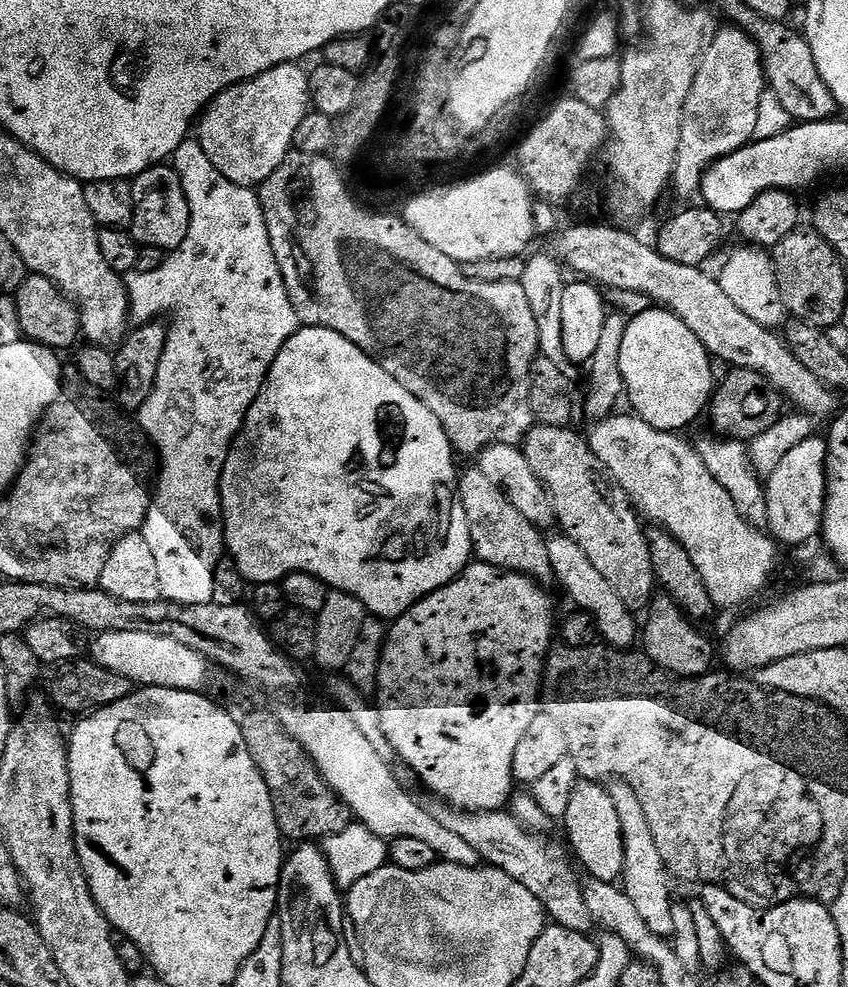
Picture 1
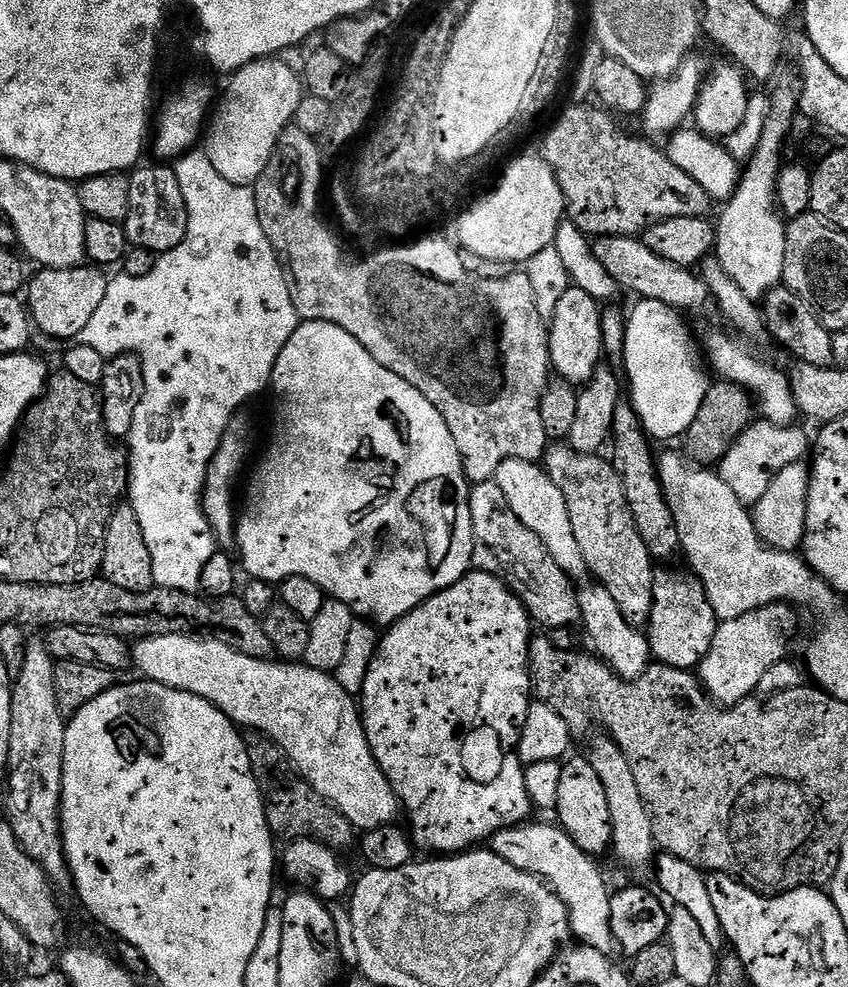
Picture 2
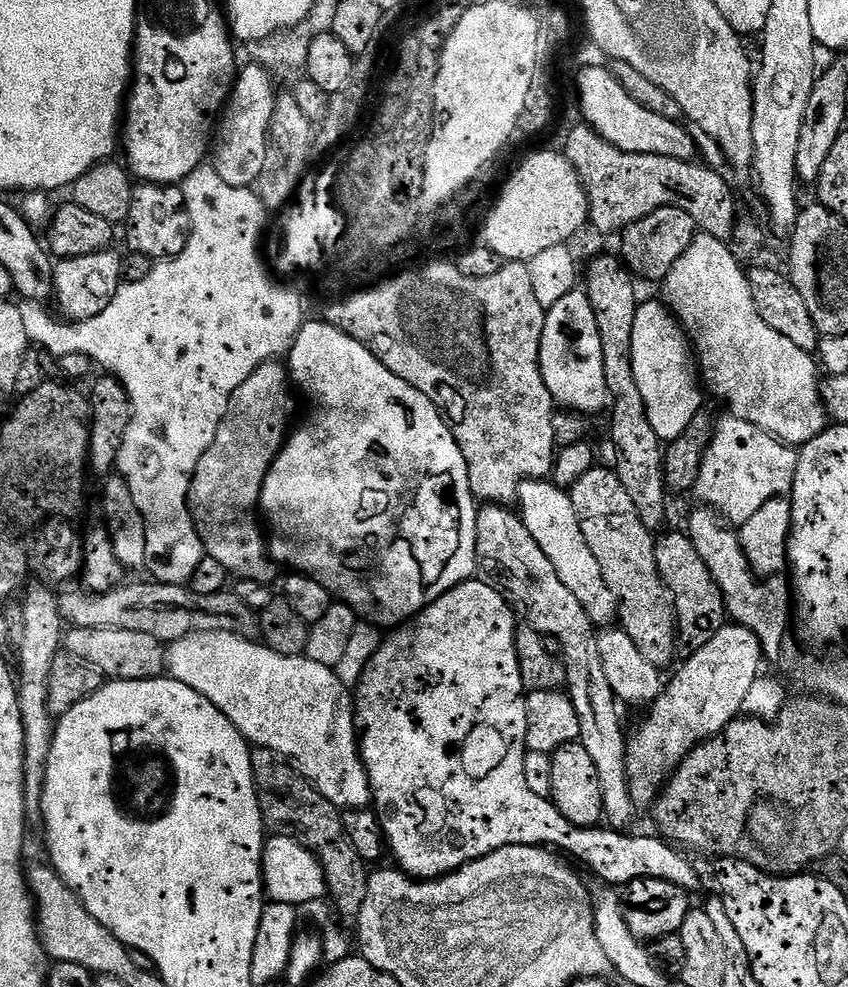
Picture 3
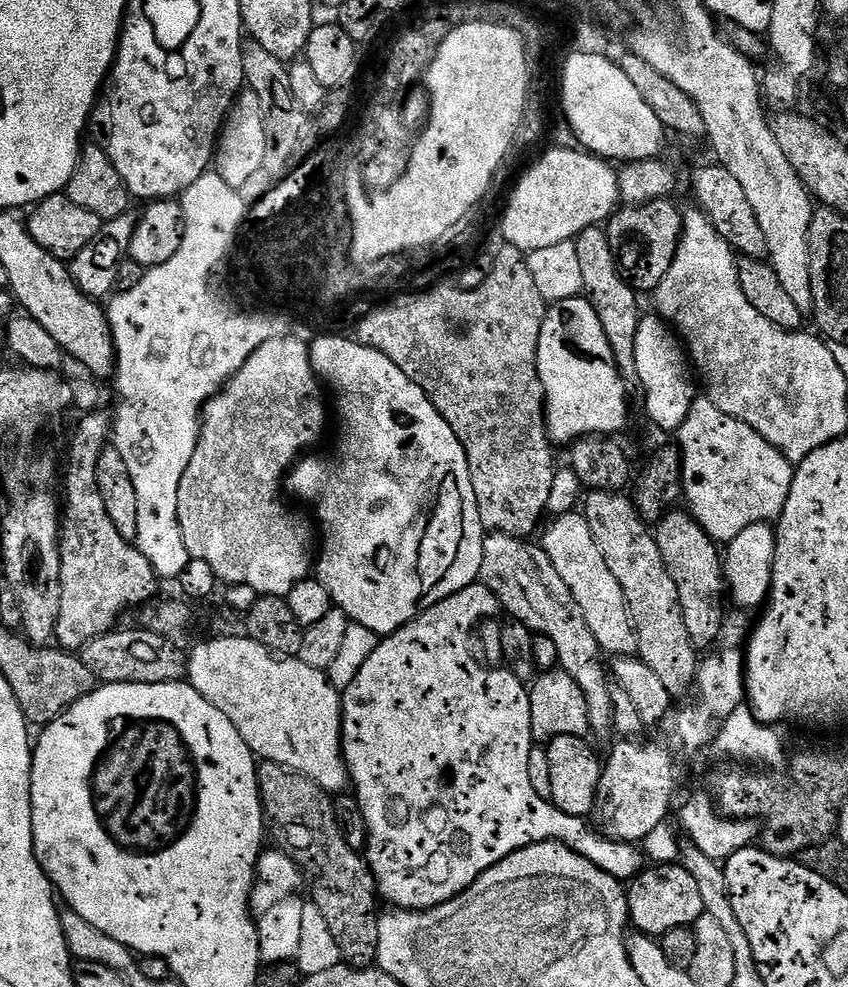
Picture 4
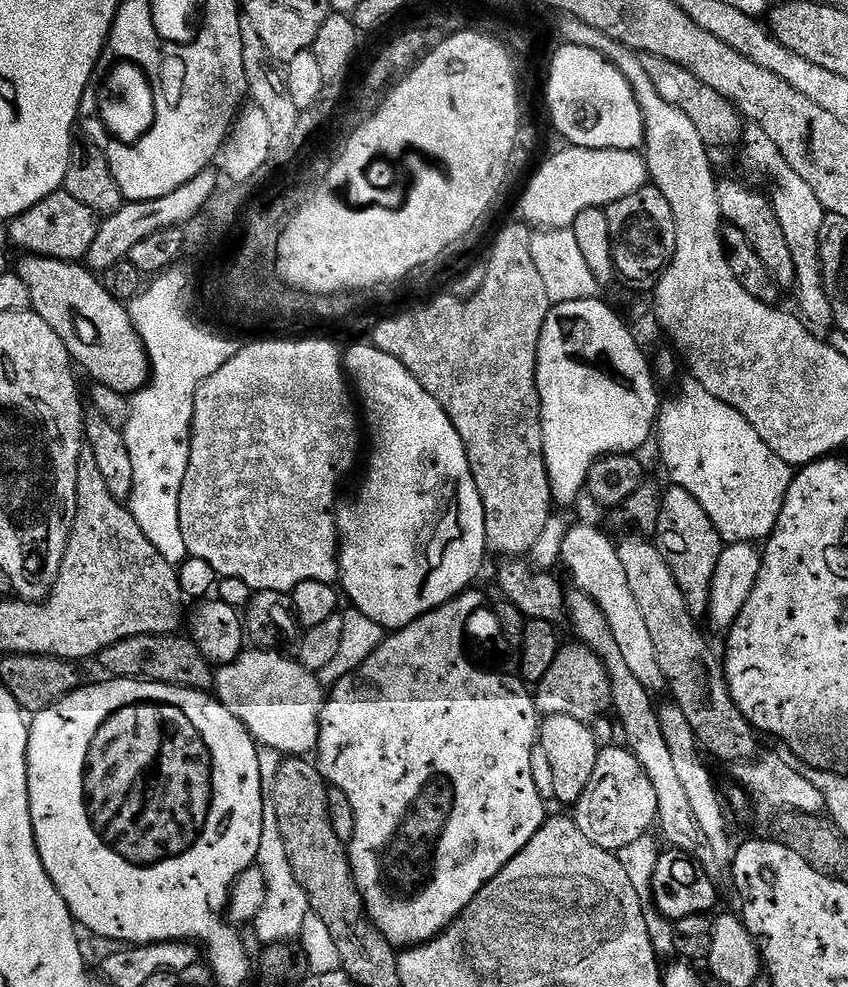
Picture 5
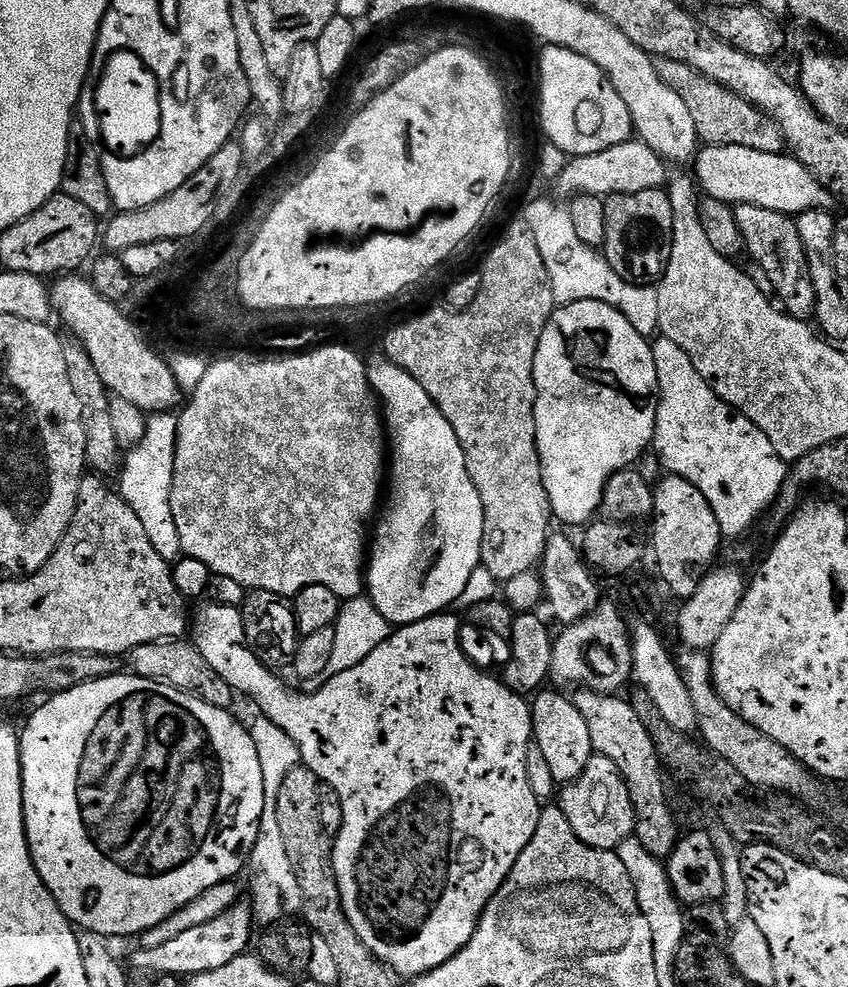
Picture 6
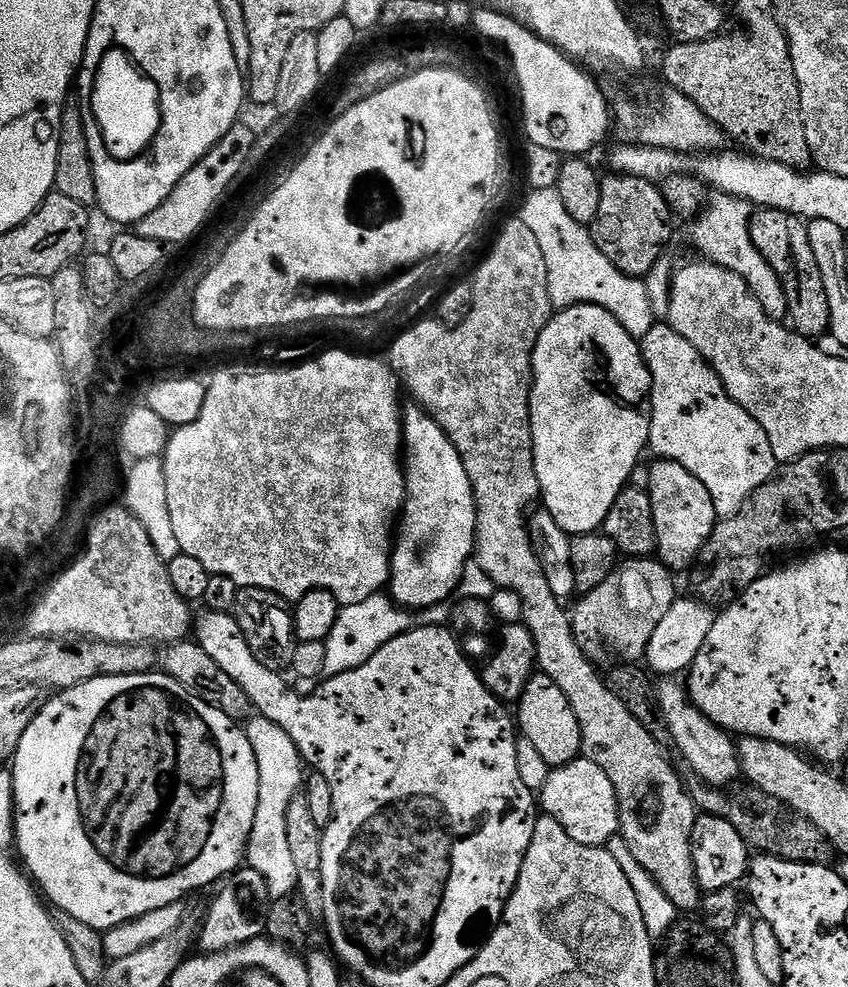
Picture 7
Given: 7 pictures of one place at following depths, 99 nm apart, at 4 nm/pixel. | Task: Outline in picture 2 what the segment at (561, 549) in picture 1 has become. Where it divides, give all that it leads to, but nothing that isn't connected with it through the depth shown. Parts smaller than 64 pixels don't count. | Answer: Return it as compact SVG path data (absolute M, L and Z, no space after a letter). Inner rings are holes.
M593 584L579 589L579 608L582 628L585 628L597 655L608 663L615 672L624 680L636 680L646 672L651 664L651 652L647 635L641 630L626 622L618 602L610 595L605 587Z

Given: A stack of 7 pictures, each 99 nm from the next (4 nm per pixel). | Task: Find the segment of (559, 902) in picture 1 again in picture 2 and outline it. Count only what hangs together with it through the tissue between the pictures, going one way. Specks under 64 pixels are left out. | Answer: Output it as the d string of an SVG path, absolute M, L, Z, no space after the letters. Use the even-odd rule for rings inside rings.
M525 822L518 824L514 828L507 828L501 832L497 832L490 841L491 851L496 852L502 858L506 858L506 862L510 862L512 866L518 866L518 870L526 870L533 872L534 875L543 878L548 887L554 889L558 894L558 898L562 898L562 902L568 907L568 921L572 927L571 935L576 936L581 945L593 948L599 952L611 953L614 948L612 938L612 927L610 926L610 888L604 885L604 876L600 873L600 868L593 857L588 856L580 849L573 840L567 836L564 829L552 824L532 824L533 822Z

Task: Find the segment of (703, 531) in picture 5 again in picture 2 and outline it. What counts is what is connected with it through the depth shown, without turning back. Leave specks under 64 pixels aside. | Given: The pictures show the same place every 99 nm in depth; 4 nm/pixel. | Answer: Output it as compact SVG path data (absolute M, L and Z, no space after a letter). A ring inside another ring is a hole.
M660 566L654 571L654 602L652 614L646 625L651 659L655 663L665 664L671 668L696 670L706 658L706 654L710 654L710 646L714 642L714 634L718 627L714 606L710 606L710 598L706 598L706 590L702 582L692 575L691 571L679 572L676 568L668 567L672 566Z

